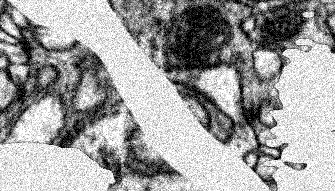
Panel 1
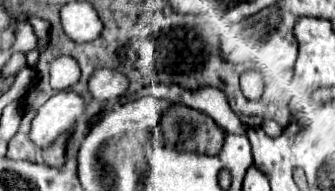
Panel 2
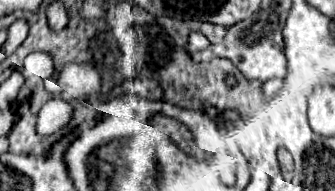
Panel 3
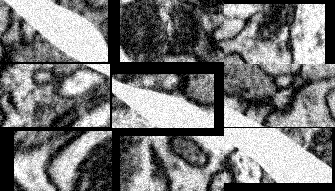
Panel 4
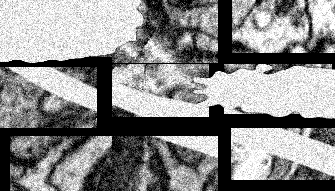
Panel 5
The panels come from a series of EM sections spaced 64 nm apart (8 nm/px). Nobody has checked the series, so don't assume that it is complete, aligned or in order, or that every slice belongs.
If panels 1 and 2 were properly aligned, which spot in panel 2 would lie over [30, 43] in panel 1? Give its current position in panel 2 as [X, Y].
[58, 27]

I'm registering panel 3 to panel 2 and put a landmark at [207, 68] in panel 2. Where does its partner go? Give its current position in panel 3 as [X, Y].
[186, 62]

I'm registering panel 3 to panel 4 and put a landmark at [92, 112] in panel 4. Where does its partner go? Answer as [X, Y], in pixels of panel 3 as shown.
[102, 118]

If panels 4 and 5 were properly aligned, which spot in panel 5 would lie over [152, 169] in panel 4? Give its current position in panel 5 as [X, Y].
[148, 163]

